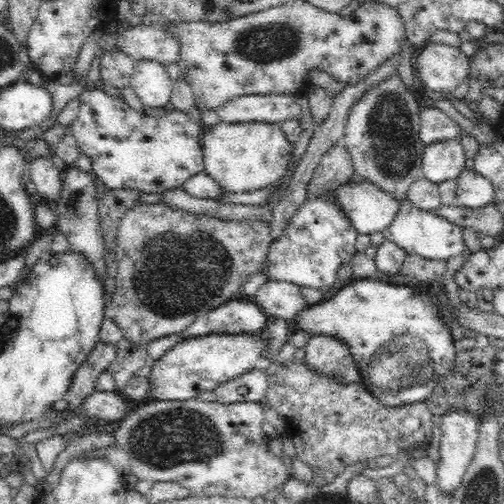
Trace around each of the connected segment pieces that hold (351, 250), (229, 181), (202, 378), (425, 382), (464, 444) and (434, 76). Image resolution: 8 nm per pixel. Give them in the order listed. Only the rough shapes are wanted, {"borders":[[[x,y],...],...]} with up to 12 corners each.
{"borders":[[[334,197],[307,198],[271,242],[268,281],[326,292],[358,234]],[[278,123],[204,127],[207,175],[225,192],[274,186],[293,146]],[[212,334],[152,362],[148,399],[184,401],[255,369],[265,335]],[[346,281],[297,331],[346,343],[383,406],[425,402],[457,356],[435,290]],[[443,415],[433,483],[450,495],[475,453],[478,418]],[[426,42],[416,68],[428,91],[448,93],[467,80],[470,57]]]}

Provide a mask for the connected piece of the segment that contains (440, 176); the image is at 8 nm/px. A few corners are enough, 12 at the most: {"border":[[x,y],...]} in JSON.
{"border":[[461,137],[425,145],[423,173],[434,184],[465,169]]}

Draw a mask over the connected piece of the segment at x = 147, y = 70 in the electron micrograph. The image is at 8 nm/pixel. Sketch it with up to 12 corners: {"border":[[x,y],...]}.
{"border":[[136,61],[130,86],[143,106],[164,107],[173,81],[164,65]]}

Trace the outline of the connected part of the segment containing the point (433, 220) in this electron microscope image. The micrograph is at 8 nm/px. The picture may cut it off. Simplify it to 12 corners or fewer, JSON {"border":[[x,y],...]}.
{"border":[[407,198],[382,230],[407,254],[462,254],[461,226]]}

